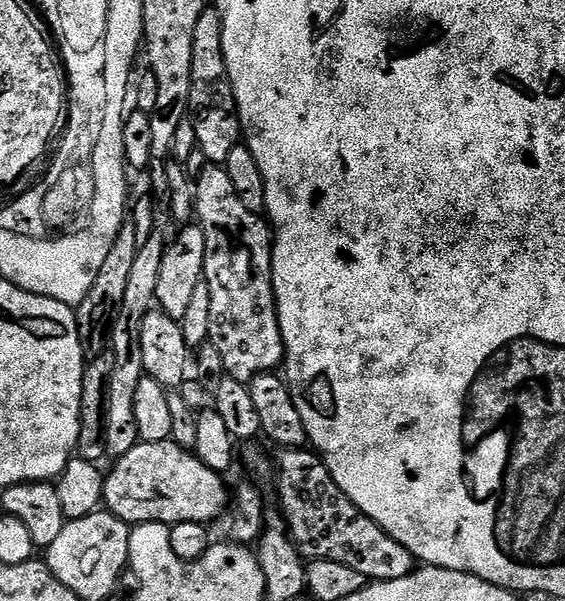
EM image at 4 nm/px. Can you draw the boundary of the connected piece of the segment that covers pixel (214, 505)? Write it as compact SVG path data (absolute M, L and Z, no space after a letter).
M172 441L167 443L142 443L121 459L112 464L113 468L104 476L104 506L110 515L119 517L123 522L136 525L138 523L163 523L172 525L183 521L212 524L225 512L231 495L225 492L225 483L220 474L208 468L203 460L198 459L192 450L179 446Z

